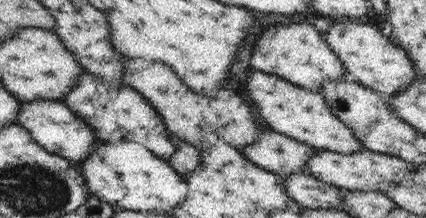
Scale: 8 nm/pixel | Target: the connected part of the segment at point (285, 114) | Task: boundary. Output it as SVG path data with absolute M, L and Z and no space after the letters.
M261 71L251 73L242 90L243 92L247 90L249 93L250 104L255 105L259 119L267 123L275 132L313 146L316 150L333 151L345 155L365 150L361 141L353 135L353 131L327 109L325 98L317 91L306 90L290 81L285 81L282 77L261 73Z

